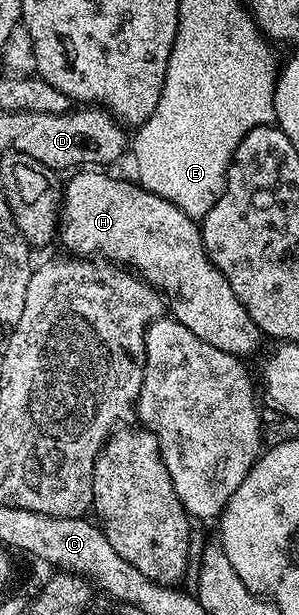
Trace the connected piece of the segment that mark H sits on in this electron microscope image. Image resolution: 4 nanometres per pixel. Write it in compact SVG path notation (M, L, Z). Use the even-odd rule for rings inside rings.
M79 169L72 174L75 176L68 183L66 180L57 228L58 242L63 242L71 250L68 252L72 256L102 257L124 269L130 269L144 283L150 283L165 296L170 314L178 323L185 325L189 333L197 333L197 337L213 345L213 349L221 349L236 357L253 354L258 349L259 342L264 342L265 336L253 317L249 317L245 305L237 301L237 293L233 293L227 278L207 256L200 224L190 219L171 200L159 197L157 193L149 193L130 178L114 179L103 171L106 170Z

